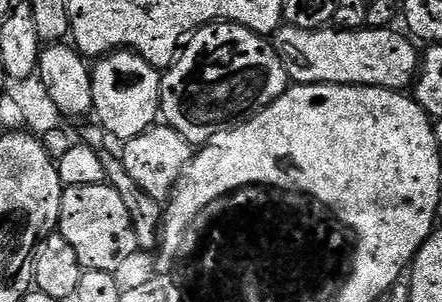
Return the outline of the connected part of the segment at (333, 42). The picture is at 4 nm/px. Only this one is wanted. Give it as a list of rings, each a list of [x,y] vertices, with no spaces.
[[[283,26],[274,33],[273,43],[275,52],[281,58],[287,71],[288,81],[295,84],[361,84],[365,88],[388,88],[394,92],[403,92],[414,85],[421,71],[421,52],[420,49],[414,48],[416,45],[402,31],[400,31],[401,33],[395,31],[394,27],[365,27],[354,32],[328,26],[310,32]]]

